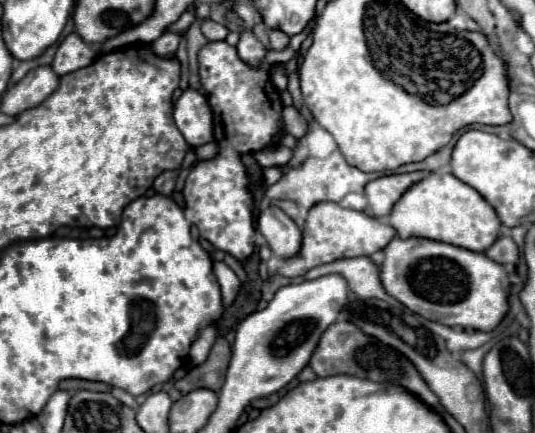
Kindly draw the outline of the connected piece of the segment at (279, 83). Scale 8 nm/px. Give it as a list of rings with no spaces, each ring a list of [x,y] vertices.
[[[278,64],[278,68],[276,68],[274,74],[272,74],[272,82],[274,82],[274,86],[276,86],[280,92],[286,90],[288,76],[286,76],[286,70],[284,70],[284,64]]]

